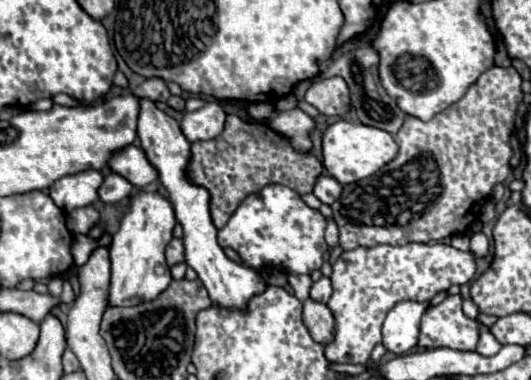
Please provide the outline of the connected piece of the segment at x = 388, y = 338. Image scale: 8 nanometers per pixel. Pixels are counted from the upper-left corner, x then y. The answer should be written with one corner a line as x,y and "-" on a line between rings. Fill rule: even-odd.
402,300
388,312
382,328
382,344
386,346
386,350
394,354
404,354
416,346
420,318
426,308
428,302

